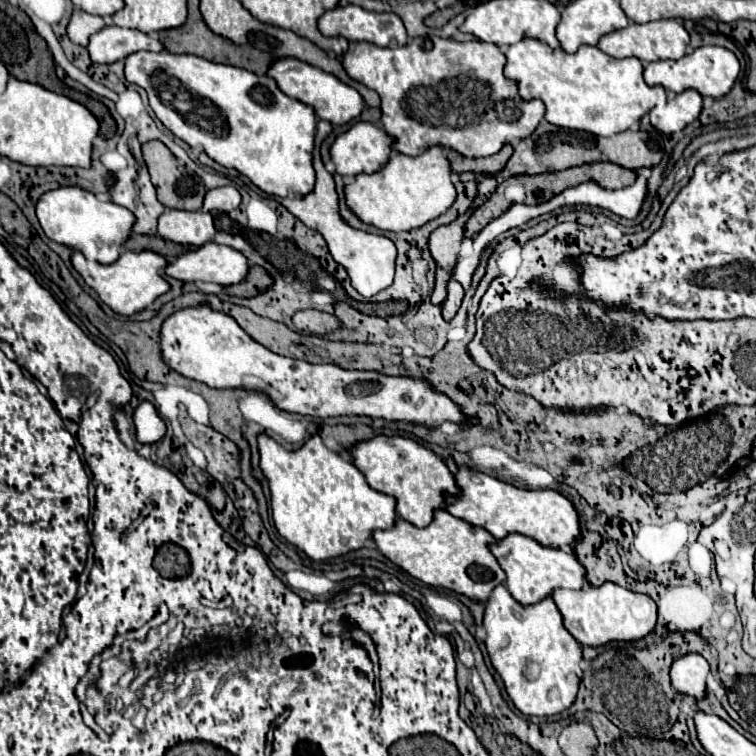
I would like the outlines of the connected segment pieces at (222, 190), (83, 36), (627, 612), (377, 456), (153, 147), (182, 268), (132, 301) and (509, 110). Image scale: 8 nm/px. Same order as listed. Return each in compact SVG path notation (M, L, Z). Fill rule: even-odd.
M217 187L217 189L209 189L205 193L205 201L203 201L203 211L207 213L231 213L233 209L237 209L241 203L241 195L235 187Z
M75 9L71 13L71 19L67 23L67 37L77 43L77 45L83 45L89 41L89 35L97 33L101 27L105 27L105 19L99 17L99 15L89 15L85 11L79 11Z
M615 583L585 587L581 591L553 591L567 631L583 647L601 647L611 641L639 641L647 637L657 623L657 607L649 595L627 591Z
M375 437L371 441L361 441L351 451L355 467L365 475L371 489L391 495L397 499L397 515L415 525L427 527L433 521L437 509L447 509L447 497L459 497L461 491L455 483L453 473L447 469L443 459L433 451L421 447L413 439L405 437Z
M149 141L141 147L141 151L151 175L151 183L157 189L157 199L165 207L199 211L201 203L183 203L183 199L175 193L175 183L183 175L183 169L177 165L173 153L161 141Z
M207 241L205 245L185 251L177 255L175 261L167 263L165 275L181 281L211 281L219 285L233 285L243 281L247 269L249 263L239 251Z
M125 249L125 251L121 251L119 259L109 265L89 261L79 251L73 251L71 263L77 269L77 273L83 277L83 281L99 295L99 299L119 315L133 315L133 313L145 309L147 305L151 305L159 295L169 291L169 283L163 279L163 267L167 261L153 251Z
M435 35L415 37L405 47L399 47L399 49L383 49L383 47L377 47L377 45L367 43L367 41L351 41L349 51L343 55L343 69L347 71L347 75L379 93L379 97L381 97L381 125L383 125L385 133L393 139L391 147L403 155L421 155L421 151L437 145L437 147L453 149L453 151L461 153L463 157L489 157L489 155L495 155L503 145L529 137L535 131L535 127L539 125L539 121L543 119L545 105L541 101L523 101L517 93L517 87L503 77L503 67L505 67L505 55L501 53L501 49L495 43L485 43L485 41L477 41L477 39L469 41L469 43L457 43L457 41L441 39Z

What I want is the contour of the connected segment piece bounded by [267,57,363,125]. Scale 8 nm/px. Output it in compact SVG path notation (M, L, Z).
M293 57L275 59L271 63L267 75L277 81L277 87L285 95L311 105L319 119L325 119L325 121L329 121L333 125L345 125L353 117L359 117L359 113L363 109L363 99L361 99L361 95L353 87L341 83L331 73L325 73L319 67L313 67L313 65L305 63L305 61L299 61L299 59L293 59Z

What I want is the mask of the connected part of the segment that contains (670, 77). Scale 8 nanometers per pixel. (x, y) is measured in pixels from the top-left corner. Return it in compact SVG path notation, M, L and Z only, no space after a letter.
M699 47L693 53L681 57L679 61L667 59L667 61L647 63L643 75L645 75L647 85L661 85L667 93L681 93L685 89L695 89L703 97L719 99L719 97L725 97L733 89L739 77L739 61L725 47Z

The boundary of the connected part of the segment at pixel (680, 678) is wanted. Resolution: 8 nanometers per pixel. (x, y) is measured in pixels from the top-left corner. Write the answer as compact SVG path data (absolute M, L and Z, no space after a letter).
M689 653L683 655L681 659L675 659L671 667L673 687L679 693L689 695L697 701L707 697L707 685L705 685L707 675L709 675L709 663L697 653Z

